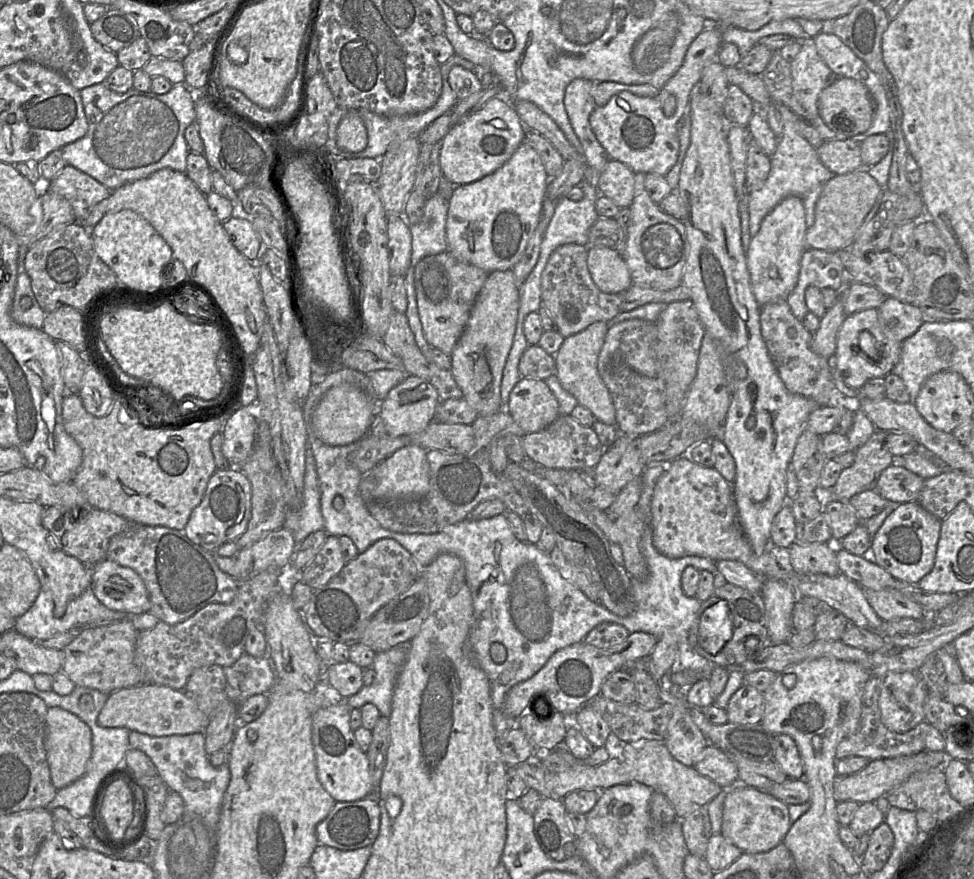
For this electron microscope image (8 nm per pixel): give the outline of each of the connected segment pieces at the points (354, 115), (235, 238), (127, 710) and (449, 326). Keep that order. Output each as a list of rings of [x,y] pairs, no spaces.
[[[349,111],[340,121],[336,131],[337,145],[349,152],[360,152],[368,143],[364,121],[357,111]]]
[[[230,217],[222,222],[222,225],[237,250],[248,260],[255,260],[261,247],[261,240],[252,223],[247,219]]]
[[[145,683],[109,694],[97,721],[102,727],[124,727],[129,731],[160,737],[204,733],[209,717],[198,708],[194,697],[184,690]]]
[[[448,251],[425,256],[418,262],[414,272],[417,307],[425,338],[431,347],[451,356],[488,274],[474,265],[457,260]]]

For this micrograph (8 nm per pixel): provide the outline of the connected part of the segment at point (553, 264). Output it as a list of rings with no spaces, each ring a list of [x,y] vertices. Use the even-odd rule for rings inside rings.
[[[567,243],[549,256],[541,275],[541,301],[557,324],[557,331],[567,338],[594,322],[608,322],[621,313],[623,293],[604,293],[593,282],[587,267],[586,246]]]

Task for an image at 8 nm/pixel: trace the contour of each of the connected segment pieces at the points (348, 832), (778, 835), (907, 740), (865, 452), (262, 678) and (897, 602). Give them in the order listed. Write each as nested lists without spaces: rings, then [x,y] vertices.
[[[366,797],[351,802],[336,802],[325,819],[316,826],[318,845],[339,850],[355,850],[370,846],[376,840],[380,828],[380,808],[377,799]]]
[[[740,783],[725,797],[721,834],[743,853],[771,850],[783,841],[791,825],[788,805],[766,791]]]
[[[871,676],[866,683],[862,694],[862,713],[857,730],[844,738],[836,748],[836,759],[842,759],[849,756],[861,756],[869,761],[891,758],[896,756],[914,755],[926,749],[925,739],[928,734],[929,724],[923,721],[913,729],[905,733],[896,733],[889,730],[881,720],[879,707],[879,696],[882,688],[883,678]]]
[[[876,430],[855,450],[853,464],[842,470],[835,485],[825,495],[826,498],[849,501],[856,494],[876,490],[882,471],[897,460],[886,445],[887,433]]]
[[[245,652],[233,665],[223,669],[228,698],[238,706],[253,695],[268,694],[278,681],[268,656],[256,658]]]
[[[865,590],[868,602],[876,614],[884,621],[901,618],[922,620],[925,609],[896,590]]]

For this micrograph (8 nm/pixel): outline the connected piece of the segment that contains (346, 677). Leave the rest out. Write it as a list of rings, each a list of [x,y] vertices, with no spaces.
[[[351,661],[329,662],[324,665],[327,684],[343,699],[355,695],[363,685],[363,669]]]

